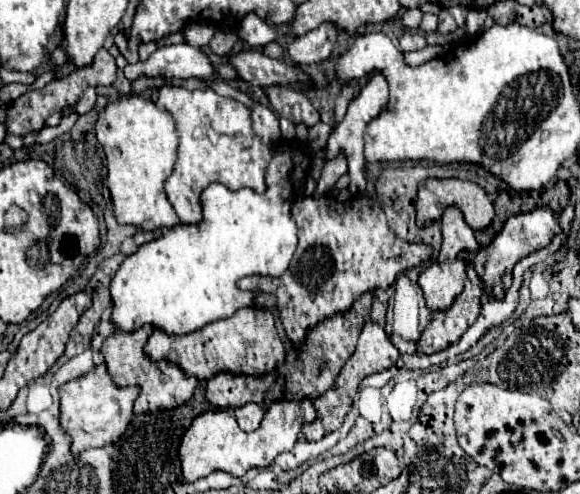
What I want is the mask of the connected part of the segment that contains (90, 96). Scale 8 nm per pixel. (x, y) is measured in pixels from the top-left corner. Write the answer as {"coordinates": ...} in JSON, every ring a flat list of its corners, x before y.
{"coordinates":[[87,88,85,94,81,96,81,100,75,104,75,112,77,112,77,114,87,114,87,112,95,106,95,100,97,100,95,88]]}

